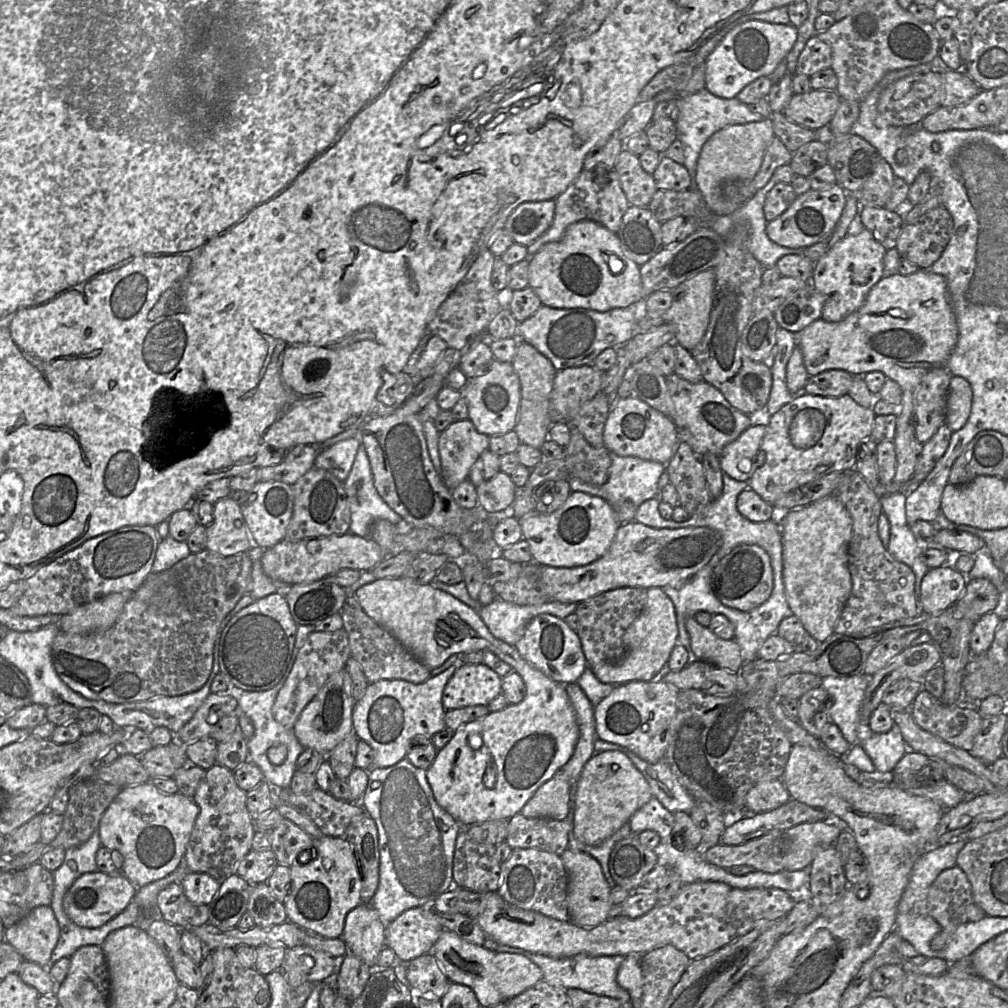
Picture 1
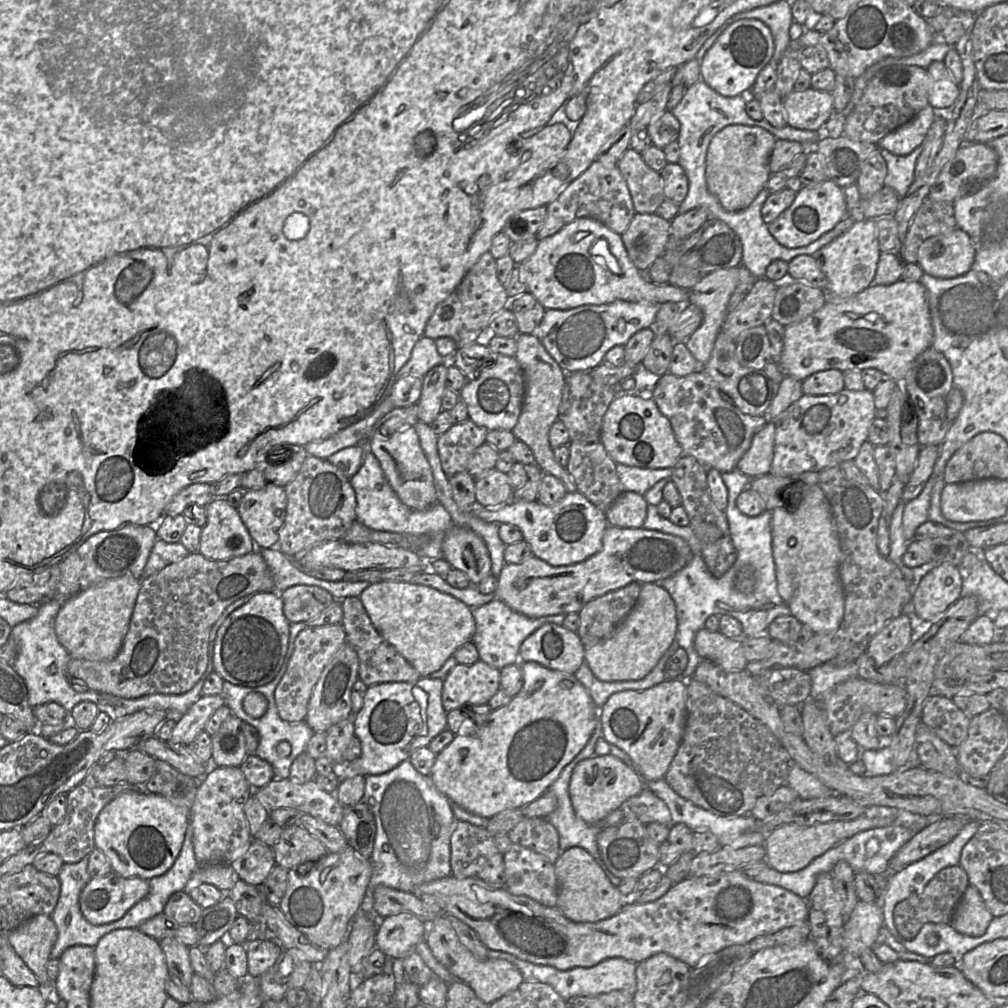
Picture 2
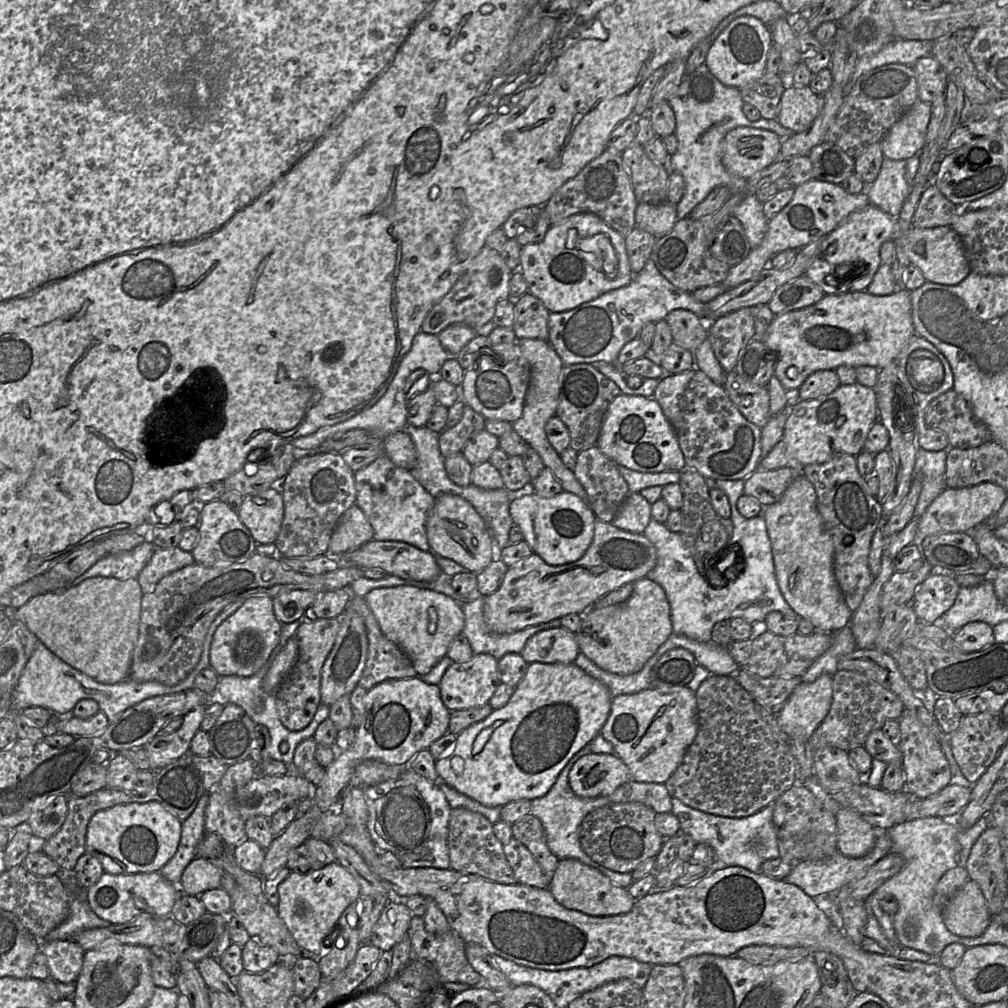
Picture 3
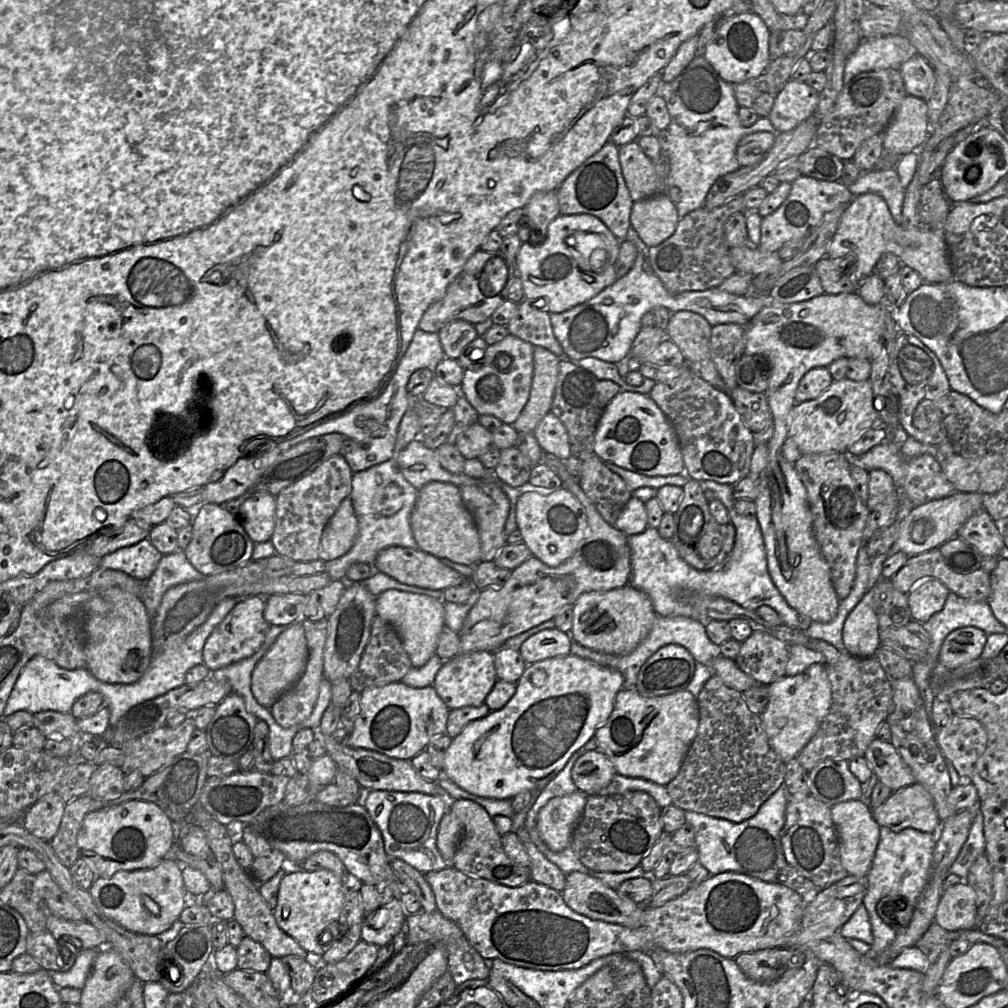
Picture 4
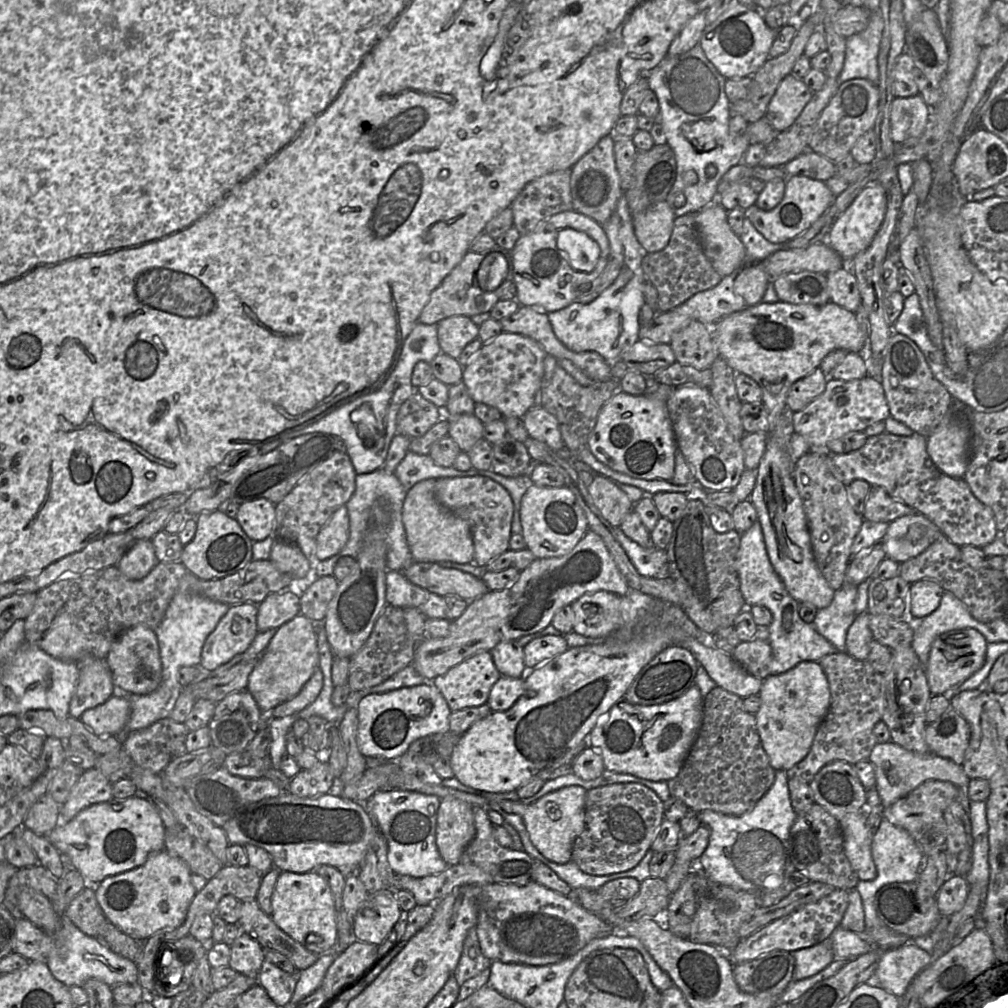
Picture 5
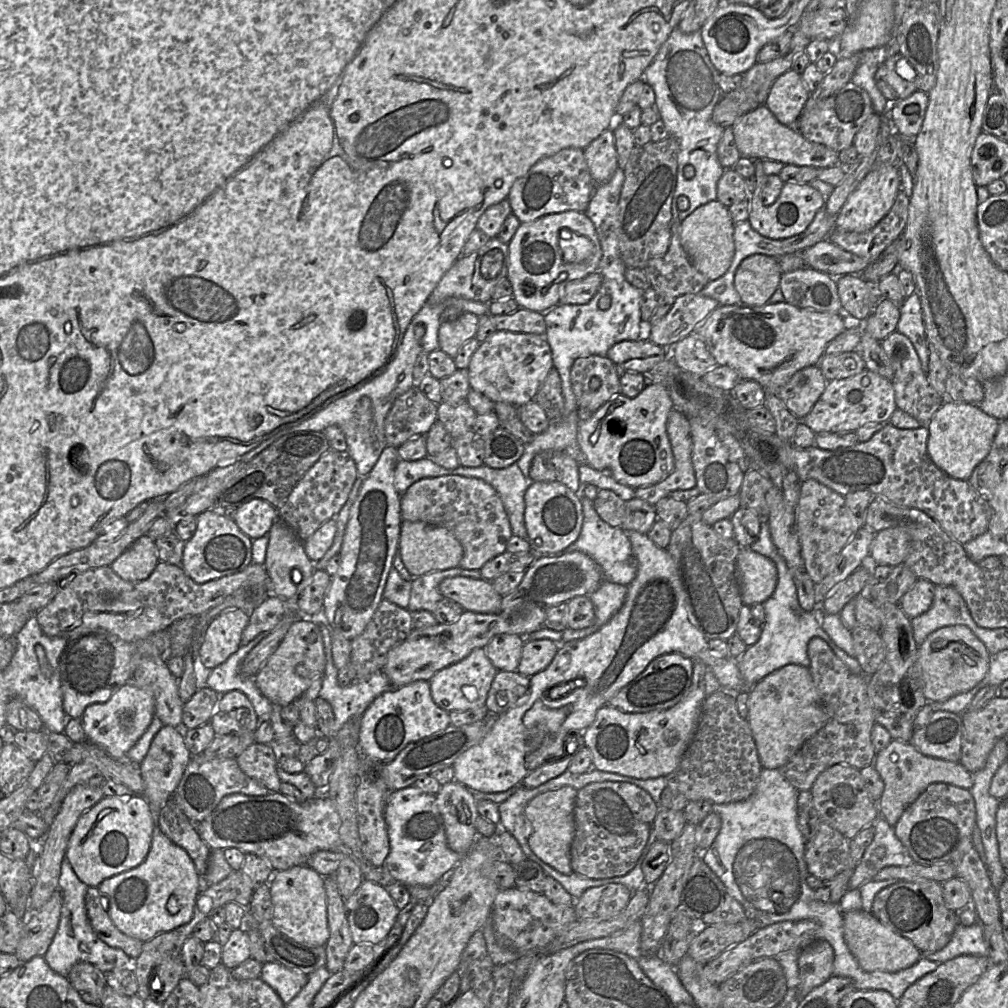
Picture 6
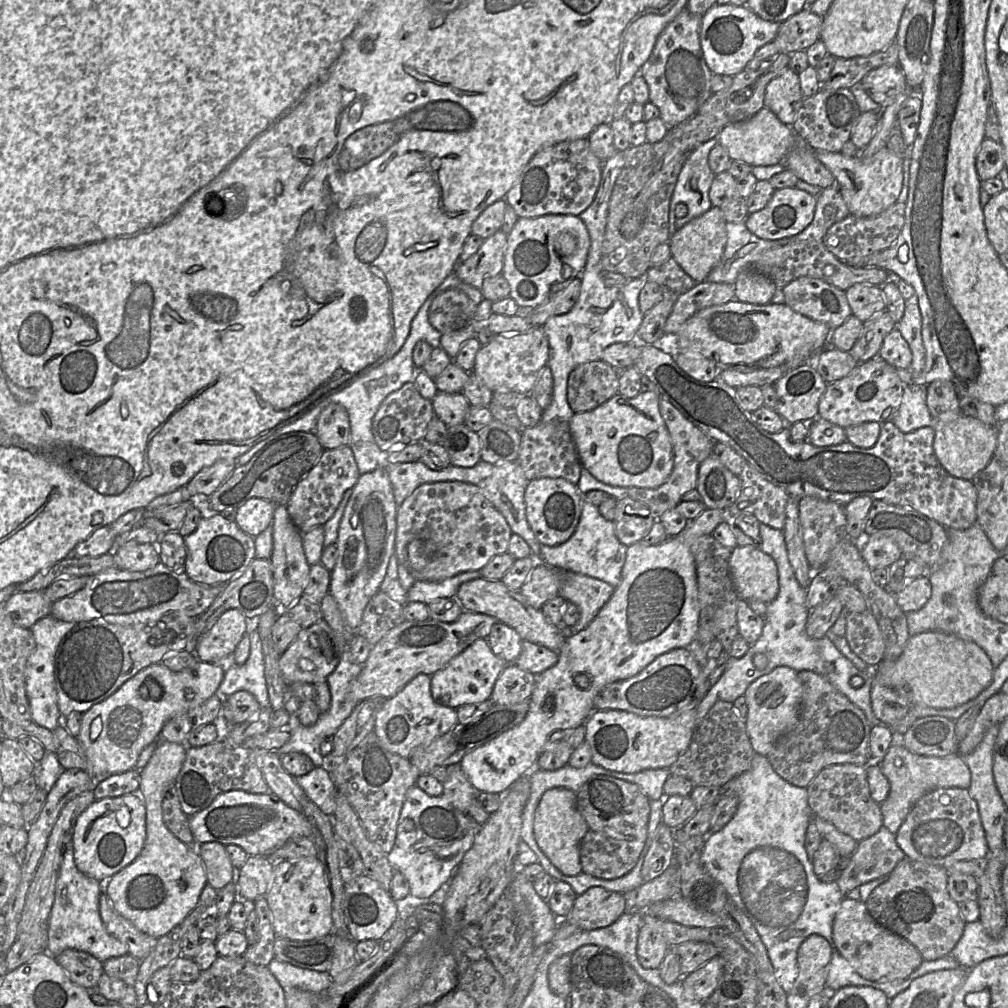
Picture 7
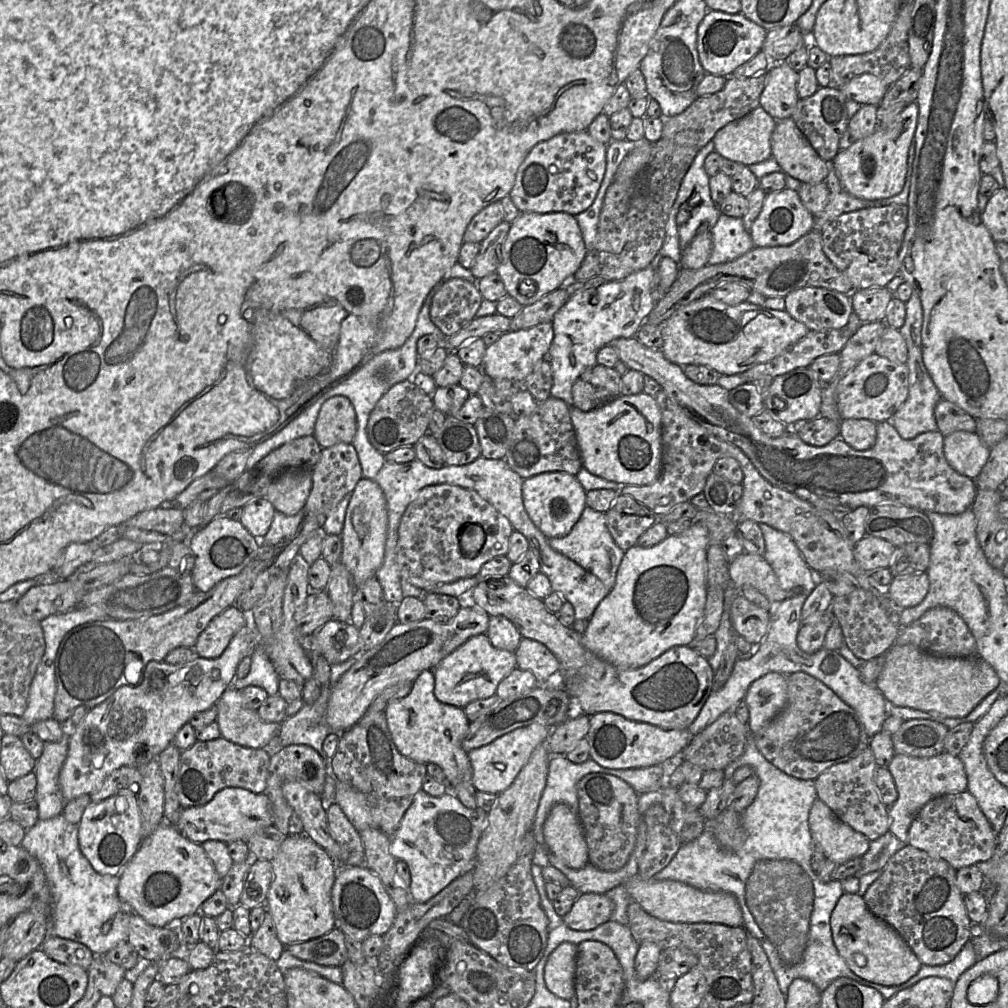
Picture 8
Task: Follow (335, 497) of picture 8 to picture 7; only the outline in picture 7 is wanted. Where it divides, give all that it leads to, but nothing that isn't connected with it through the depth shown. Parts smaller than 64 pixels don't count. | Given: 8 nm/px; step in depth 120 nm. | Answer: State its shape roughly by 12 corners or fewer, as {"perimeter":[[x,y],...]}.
{"perimeter":[[348,445],[324,449],[285,505],[305,534],[359,476]]}

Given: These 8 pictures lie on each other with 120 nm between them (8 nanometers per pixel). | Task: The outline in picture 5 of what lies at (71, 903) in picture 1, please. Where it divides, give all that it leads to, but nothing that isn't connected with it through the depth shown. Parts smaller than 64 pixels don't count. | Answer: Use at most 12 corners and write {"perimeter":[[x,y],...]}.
{"perimeter":[[165,849],[95,887],[136,940],[182,925],[197,893]]}

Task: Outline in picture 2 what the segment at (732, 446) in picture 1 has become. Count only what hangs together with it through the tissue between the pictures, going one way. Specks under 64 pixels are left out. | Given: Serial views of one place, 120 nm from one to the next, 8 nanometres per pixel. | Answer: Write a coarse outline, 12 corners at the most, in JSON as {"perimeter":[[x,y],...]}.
{"perimeter":[[767,422],[737,464],[755,478],[769,473],[775,426]]}

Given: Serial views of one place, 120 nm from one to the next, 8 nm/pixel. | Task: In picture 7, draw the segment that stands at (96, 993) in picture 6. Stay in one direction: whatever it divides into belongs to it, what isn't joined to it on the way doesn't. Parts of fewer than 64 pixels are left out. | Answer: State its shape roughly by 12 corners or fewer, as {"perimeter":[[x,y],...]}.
{"perimeter":[[68,948],[56,960],[73,983],[93,989],[103,962]]}

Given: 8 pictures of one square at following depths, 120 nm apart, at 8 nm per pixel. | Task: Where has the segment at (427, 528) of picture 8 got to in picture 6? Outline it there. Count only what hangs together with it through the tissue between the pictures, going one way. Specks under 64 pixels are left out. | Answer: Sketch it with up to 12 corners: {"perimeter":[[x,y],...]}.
{"perimeter":[[477,478],[421,479],[402,520],[449,530],[458,567],[480,570],[513,535],[497,492]]}

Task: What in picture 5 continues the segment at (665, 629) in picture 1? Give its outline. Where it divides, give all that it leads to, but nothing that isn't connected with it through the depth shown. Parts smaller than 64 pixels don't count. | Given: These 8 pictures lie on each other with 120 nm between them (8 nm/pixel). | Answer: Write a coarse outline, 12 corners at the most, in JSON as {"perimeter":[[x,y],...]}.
{"perimeter":[[586,593],[570,606],[572,631],[605,637],[622,624],[621,597]]}

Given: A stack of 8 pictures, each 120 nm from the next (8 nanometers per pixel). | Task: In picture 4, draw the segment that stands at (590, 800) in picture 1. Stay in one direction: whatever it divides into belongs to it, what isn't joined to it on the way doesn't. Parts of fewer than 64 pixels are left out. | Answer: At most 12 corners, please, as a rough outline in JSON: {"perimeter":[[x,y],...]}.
{"perimeter":[[599,750],[580,756],[571,771],[577,789],[597,795],[616,775]]}

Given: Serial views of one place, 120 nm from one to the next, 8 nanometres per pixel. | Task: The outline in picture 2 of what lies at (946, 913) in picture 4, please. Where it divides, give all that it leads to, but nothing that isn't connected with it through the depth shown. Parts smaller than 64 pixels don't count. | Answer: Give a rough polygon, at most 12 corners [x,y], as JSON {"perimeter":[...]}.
{"perimeter":[[969,885],[950,925],[979,937],[992,918],[979,891]]}

